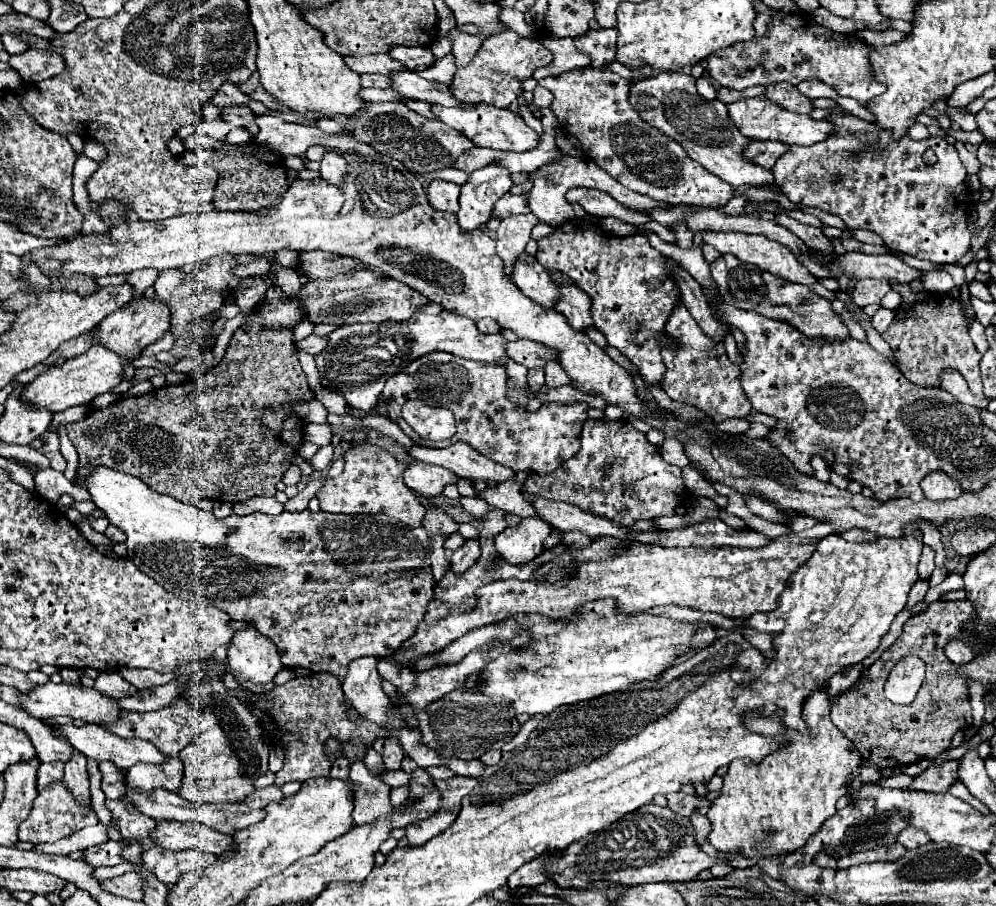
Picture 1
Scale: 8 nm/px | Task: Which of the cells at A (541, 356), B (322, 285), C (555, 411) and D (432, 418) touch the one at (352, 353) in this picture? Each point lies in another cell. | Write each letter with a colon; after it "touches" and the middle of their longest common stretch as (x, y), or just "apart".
A: touches (513, 358)
B: touches (384, 321)
C: touches (462, 358)
D: apart

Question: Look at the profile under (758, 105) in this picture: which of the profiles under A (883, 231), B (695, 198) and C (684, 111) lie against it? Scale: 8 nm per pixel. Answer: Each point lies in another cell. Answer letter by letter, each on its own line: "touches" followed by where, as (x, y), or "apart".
A: touches (818, 142)
B: apart
C: touches (736, 124)

